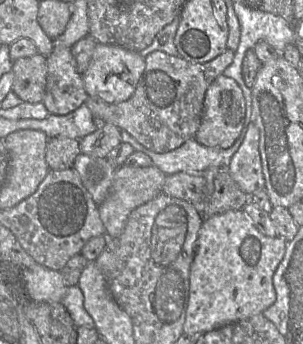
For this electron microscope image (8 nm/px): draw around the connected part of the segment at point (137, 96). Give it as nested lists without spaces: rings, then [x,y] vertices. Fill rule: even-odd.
[[[226,49],[222,54],[206,63],[191,63],[180,57],[168,55],[163,51],[153,51],[145,58],[145,70],[132,96],[123,102],[110,104],[99,123],[111,123],[120,130],[127,131],[141,145],[156,153],[167,153],[194,136],[202,118],[203,102],[207,88],[214,79],[233,62],[234,51]]]

